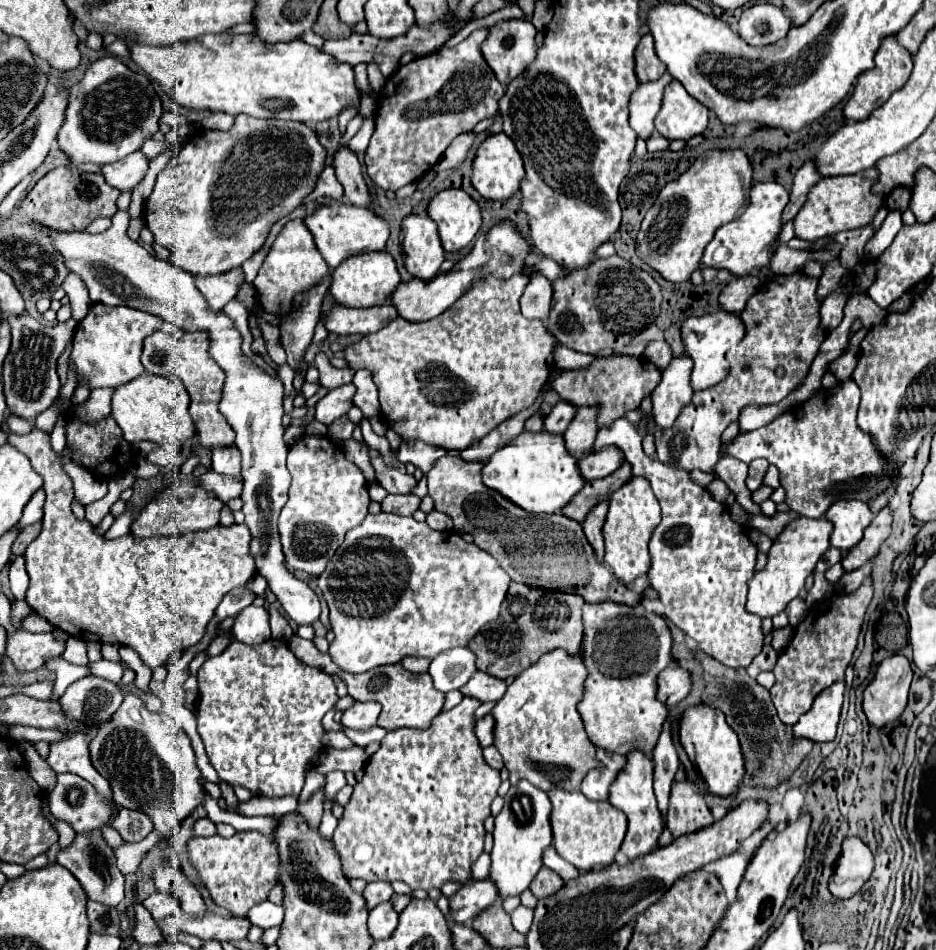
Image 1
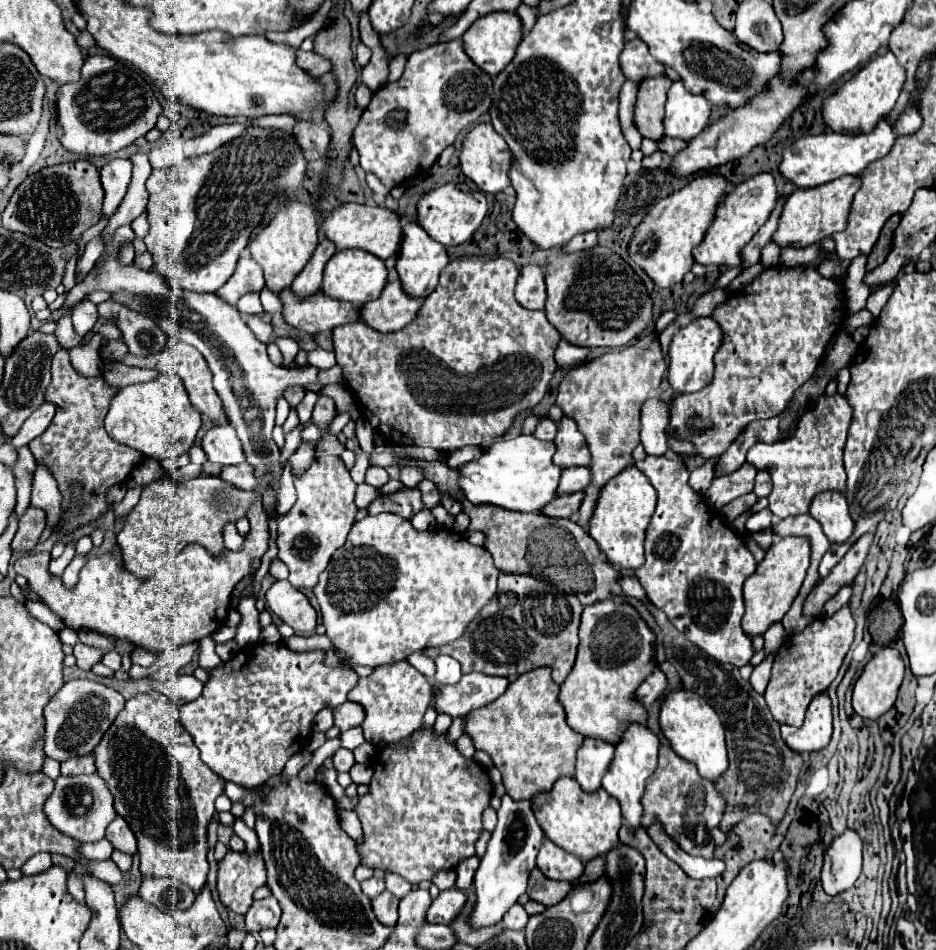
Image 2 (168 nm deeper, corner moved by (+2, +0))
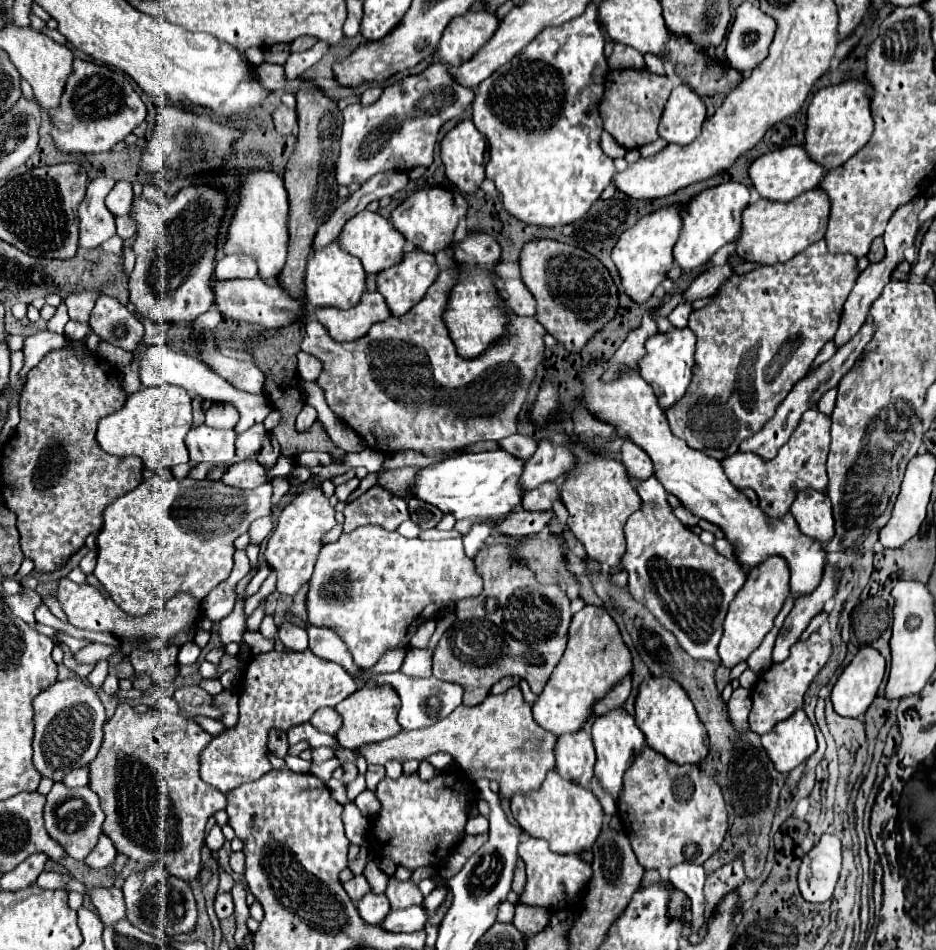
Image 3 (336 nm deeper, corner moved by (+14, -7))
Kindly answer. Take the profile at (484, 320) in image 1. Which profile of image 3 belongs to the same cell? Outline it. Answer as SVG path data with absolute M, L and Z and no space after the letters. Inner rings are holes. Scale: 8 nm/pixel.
M454 269L442 271L424 299L416 303L406 315L380 321L366 333L366 337L360 337L358 341L338 343L328 337L326 329L318 321L308 319L306 323L300 349L314 355L322 363L322 373L318 375L316 383L324 391L328 407L334 411L336 419L364 437L368 447L374 447L384 455L392 455L404 449L424 455L444 455L476 441L498 441L516 433L518 411L526 401L526 393L536 375L536 369L542 363L542 337L546 331L534 317L516 317L510 313L508 323L514 331L510 331L502 343L496 343L494 349L488 349L482 353L482 357L462 359L456 353L456 347L442 321L448 291L456 283L456 277L458 273Z

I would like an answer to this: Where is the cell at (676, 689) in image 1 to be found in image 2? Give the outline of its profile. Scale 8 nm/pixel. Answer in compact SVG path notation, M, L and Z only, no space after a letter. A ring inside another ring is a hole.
M654 668L654 672L652 672L652 674L642 682L642 686L638 688L636 696L638 696L638 700L642 700L642 704L650 706L650 704L654 704L654 702L664 694L666 686L668 686L666 674L664 674L660 668Z

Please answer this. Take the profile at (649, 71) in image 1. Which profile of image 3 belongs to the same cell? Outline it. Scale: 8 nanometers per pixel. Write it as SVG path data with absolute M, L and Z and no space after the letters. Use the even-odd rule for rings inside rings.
M622 43L614 45L614 53L608 59L610 69L642 69L644 57L634 47L626 47Z

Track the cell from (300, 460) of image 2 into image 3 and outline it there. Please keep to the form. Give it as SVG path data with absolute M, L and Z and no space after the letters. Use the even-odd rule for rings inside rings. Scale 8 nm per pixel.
M158 475L142 481L136 489L128 491L126 495L114 499L104 509L104 523L96 539L98 561L94 575L110 593L112 601L128 615L146 615L152 611L162 611L170 597L178 593L194 595L202 601L216 585L220 585L232 571L232 555L234 555L234 541L242 533L248 531L250 523L262 515L272 511L270 505L272 485L264 483L256 489L236 489L228 487L222 481L196 481L196 479L172 479L162 481ZM202 501L222 501L222 511L208 513L202 507Z

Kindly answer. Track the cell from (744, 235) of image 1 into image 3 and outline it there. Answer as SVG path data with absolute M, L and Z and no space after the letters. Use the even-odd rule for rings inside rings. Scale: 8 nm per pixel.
M734 181L704 189L696 197L692 197L680 209L682 231L680 231L680 239L674 245L674 261L682 269L696 269L706 265L722 245L736 241L742 225L740 215L742 215L742 209L748 205L748 201L750 201L748 187Z

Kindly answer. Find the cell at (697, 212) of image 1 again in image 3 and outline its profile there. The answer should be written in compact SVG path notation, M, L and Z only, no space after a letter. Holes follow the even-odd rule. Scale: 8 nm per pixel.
M666 207L642 217L632 229L620 235L618 243L612 249L612 261L622 279L624 293L632 301L636 303L648 301L652 297L652 291L666 279L666 273L674 263L672 247L676 245L680 229L682 229L682 219L678 207Z

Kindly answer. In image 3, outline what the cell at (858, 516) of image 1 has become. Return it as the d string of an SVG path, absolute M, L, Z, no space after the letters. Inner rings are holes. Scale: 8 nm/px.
M802 489L790 507L800 531L820 543L834 537L834 519L832 505L826 493L816 489Z

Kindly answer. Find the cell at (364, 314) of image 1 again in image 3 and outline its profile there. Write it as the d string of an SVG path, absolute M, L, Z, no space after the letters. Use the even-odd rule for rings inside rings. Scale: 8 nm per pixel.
M230 279L230 281L214 281L212 283L214 289L214 301L218 311L224 317L236 319L236 321L248 321L248 323L256 323L264 329L274 329L274 327L284 327L290 325L294 321L294 313L298 313L300 309L304 311L306 305L292 299L282 285L278 283L264 283L262 279Z

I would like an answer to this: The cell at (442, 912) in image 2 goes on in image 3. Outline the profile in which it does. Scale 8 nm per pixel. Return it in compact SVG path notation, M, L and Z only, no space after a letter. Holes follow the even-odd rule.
M414 905L414 907L390 911L386 915L386 921L382 921L382 925L378 927L390 933L412 933L412 931L424 929L426 921L428 921L428 913L424 911L424 907Z

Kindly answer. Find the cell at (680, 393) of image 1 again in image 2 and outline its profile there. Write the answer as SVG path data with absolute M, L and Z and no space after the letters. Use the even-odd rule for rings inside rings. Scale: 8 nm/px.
M658 394L656 398L650 398L642 406L642 432L640 442L644 444L646 454L662 456L670 444L668 444L668 406L670 402Z

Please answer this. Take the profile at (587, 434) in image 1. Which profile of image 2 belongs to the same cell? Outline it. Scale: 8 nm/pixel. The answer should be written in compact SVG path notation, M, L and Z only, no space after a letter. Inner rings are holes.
M562 418L558 424L558 434L554 438L558 452L554 454L554 464L558 466L588 466L590 452L584 442L584 434L578 430L572 418Z

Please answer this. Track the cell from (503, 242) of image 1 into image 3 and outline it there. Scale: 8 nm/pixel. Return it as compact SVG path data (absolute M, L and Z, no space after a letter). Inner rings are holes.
M364 293L362 301L354 309L316 309L318 321L326 327L328 335L336 341L354 341L368 333L374 323L390 317L384 297L376 293Z

